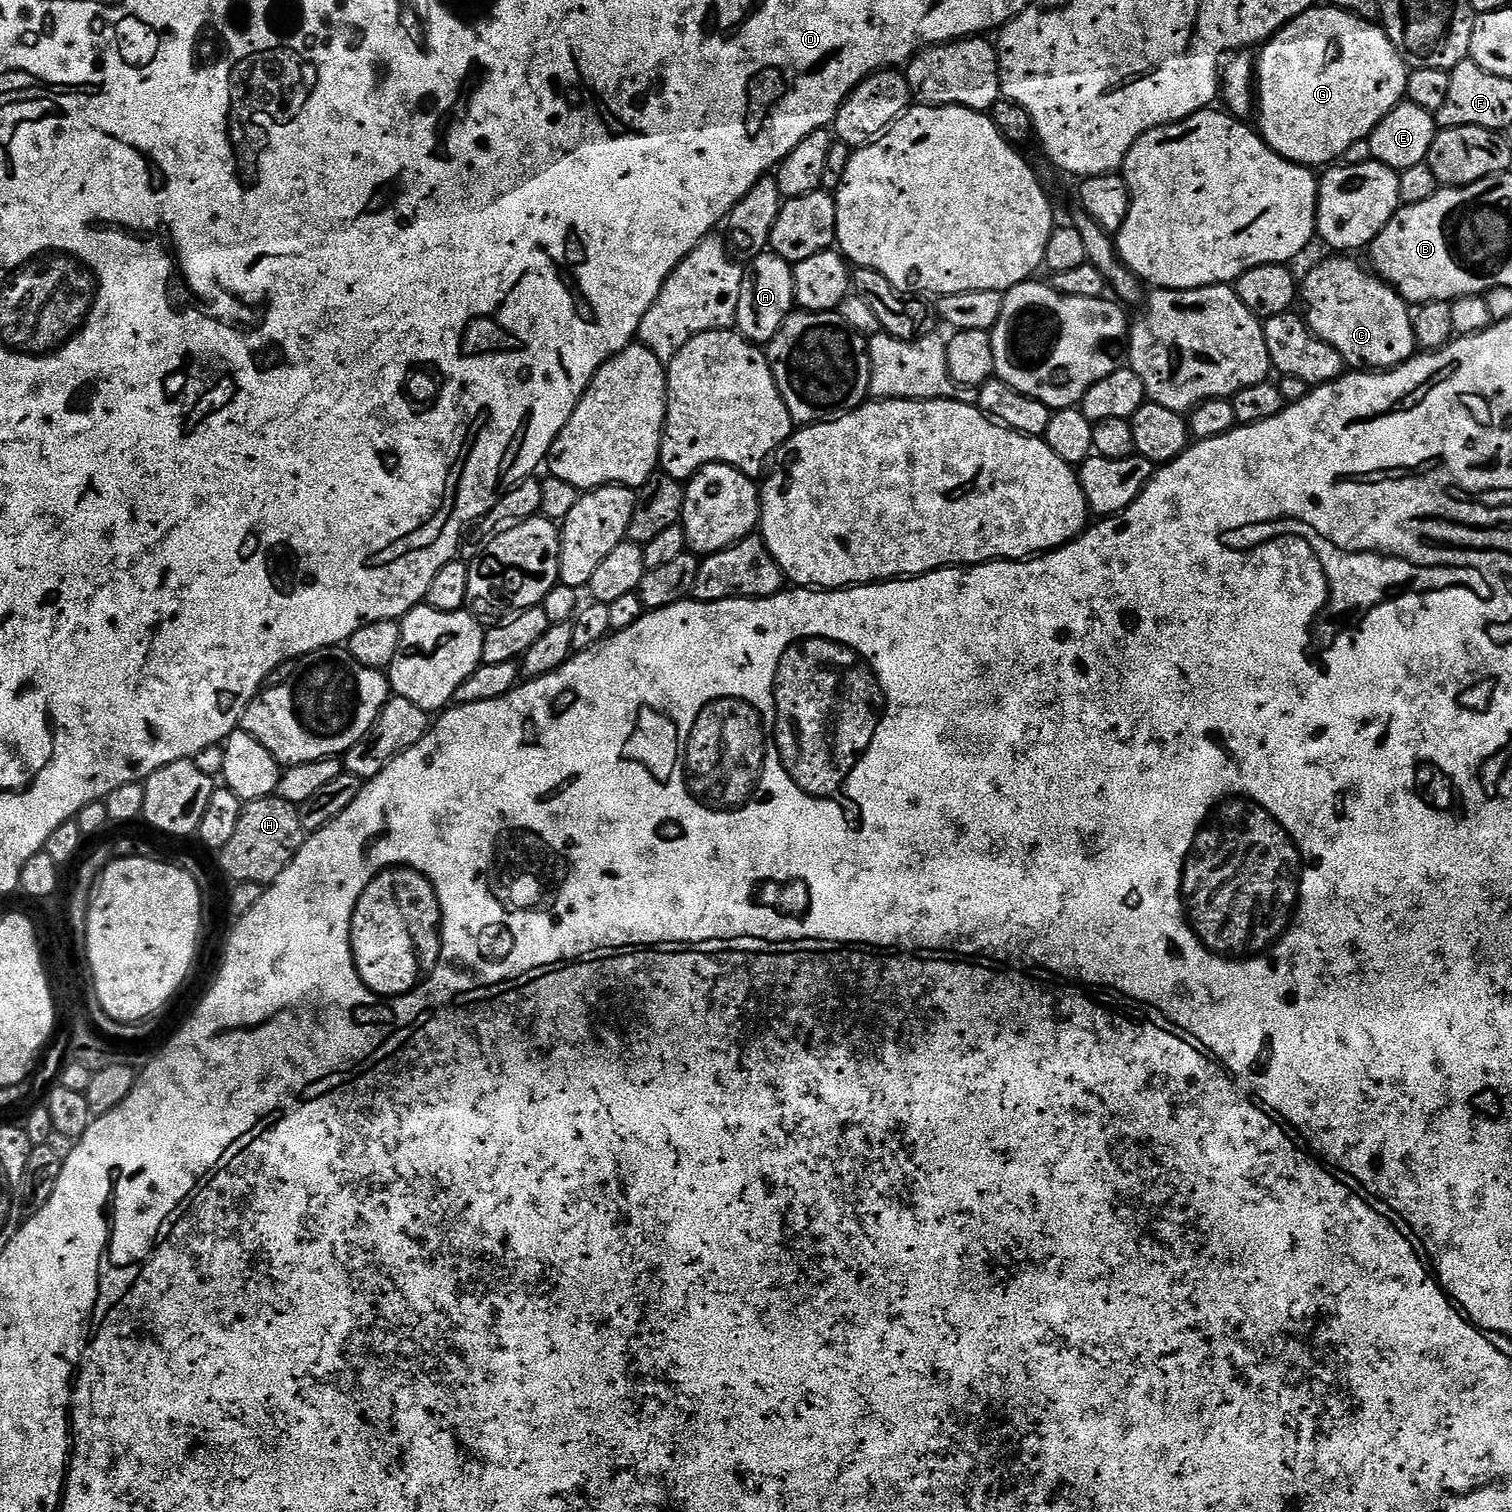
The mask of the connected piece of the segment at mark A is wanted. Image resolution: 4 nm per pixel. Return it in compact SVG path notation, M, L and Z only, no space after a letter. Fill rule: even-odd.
M769 250L754 258L747 265L742 295L738 298L738 314L736 328L741 336L751 340L757 346L767 345L778 334L784 324L784 319L792 315L796 299L794 298L793 265Z

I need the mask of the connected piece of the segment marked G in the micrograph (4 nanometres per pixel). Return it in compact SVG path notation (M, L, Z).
M1317 6L1306 10L1275 32L1259 52L1254 64L1258 116L1260 112L1258 131L1270 150L1313 170L1335 165L1354 142L1366 140L1374 126L1405 99L1410 69L1390 42L1388 33L1379 23L1360 20L1337 8Z

